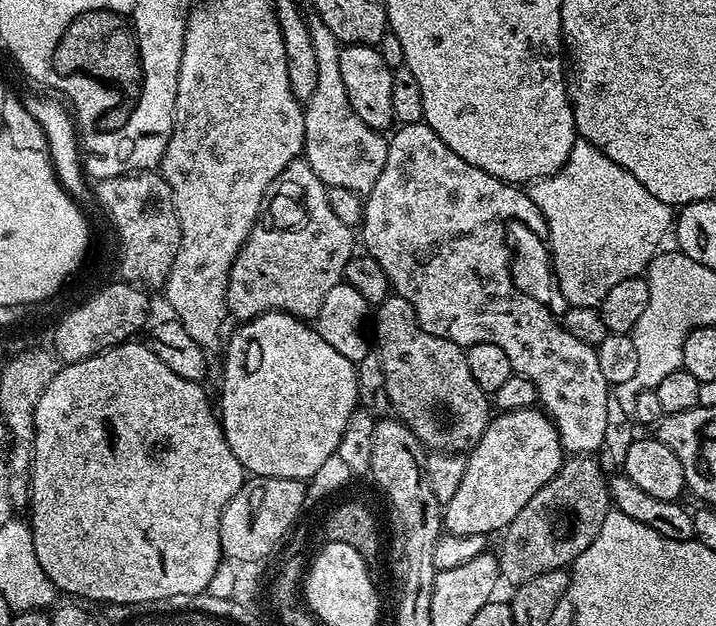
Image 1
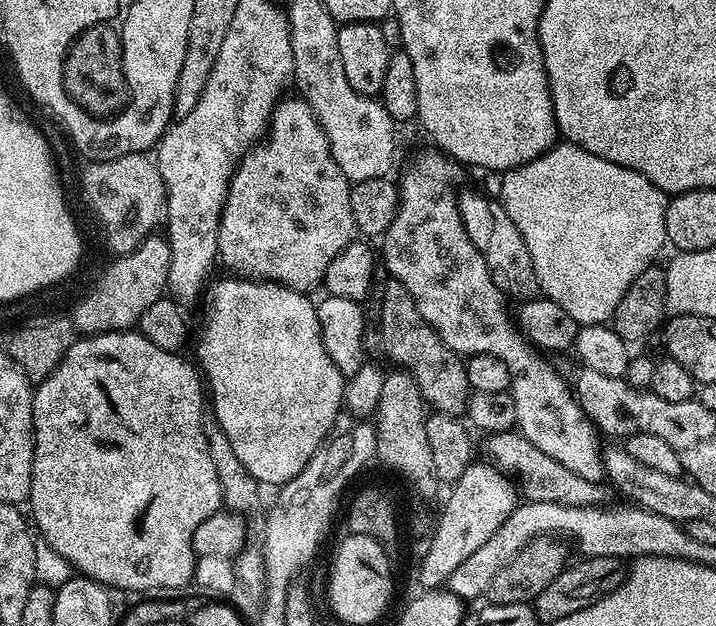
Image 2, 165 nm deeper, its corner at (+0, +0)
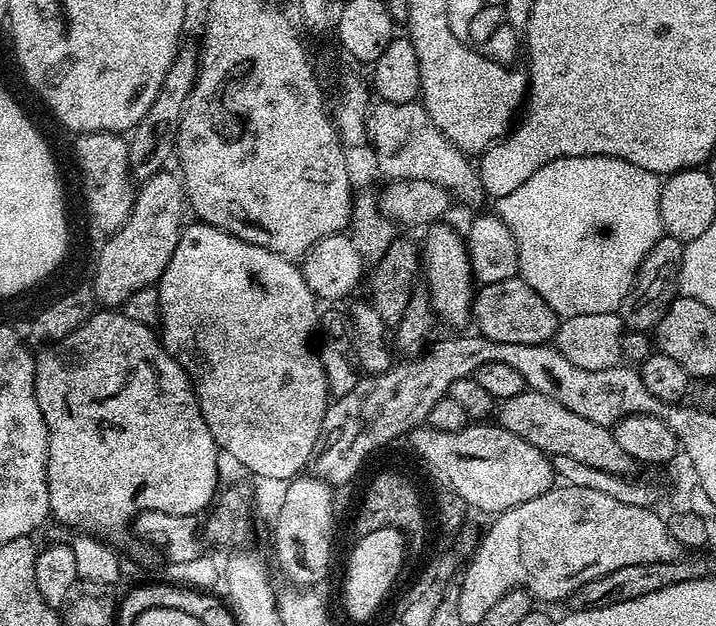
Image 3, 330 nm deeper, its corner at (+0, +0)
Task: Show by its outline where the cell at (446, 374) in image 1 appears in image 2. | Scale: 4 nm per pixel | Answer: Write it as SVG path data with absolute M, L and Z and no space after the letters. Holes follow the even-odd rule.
M388 282L384 288L384 297L380 300L380 340L385 354L396 363L393 365L412 373L429 409L454 417L467 409L470 389L465 361L454 349L447 348L437 332L424 321L406 286Z

